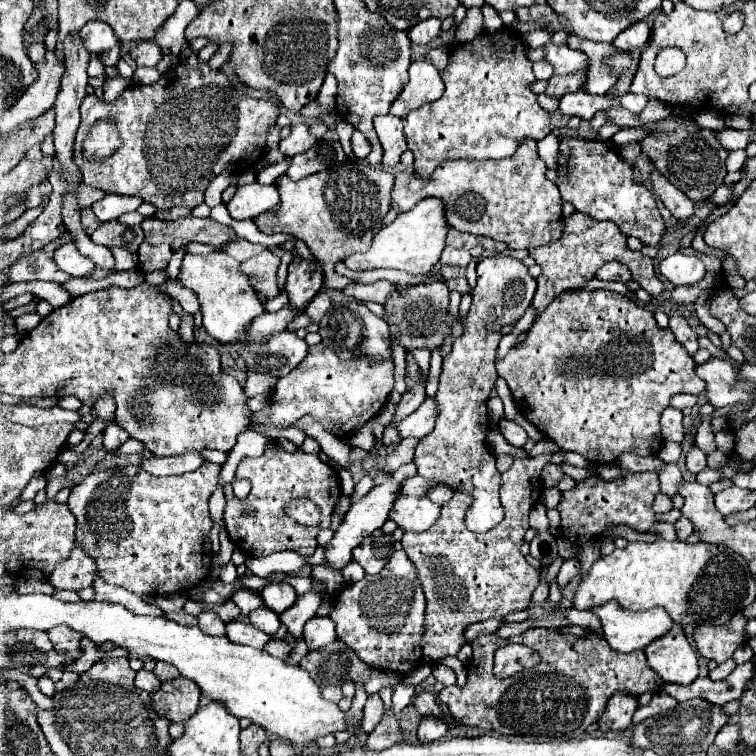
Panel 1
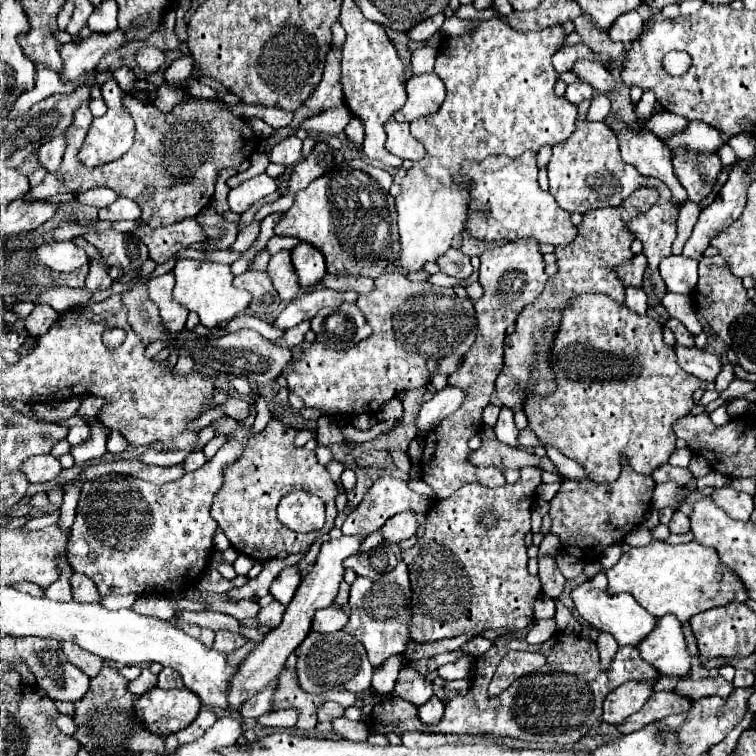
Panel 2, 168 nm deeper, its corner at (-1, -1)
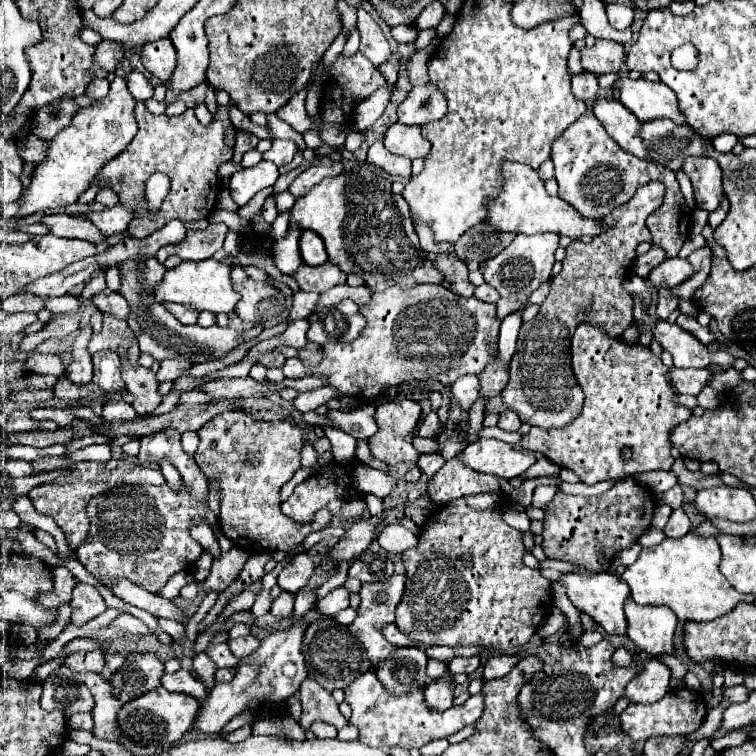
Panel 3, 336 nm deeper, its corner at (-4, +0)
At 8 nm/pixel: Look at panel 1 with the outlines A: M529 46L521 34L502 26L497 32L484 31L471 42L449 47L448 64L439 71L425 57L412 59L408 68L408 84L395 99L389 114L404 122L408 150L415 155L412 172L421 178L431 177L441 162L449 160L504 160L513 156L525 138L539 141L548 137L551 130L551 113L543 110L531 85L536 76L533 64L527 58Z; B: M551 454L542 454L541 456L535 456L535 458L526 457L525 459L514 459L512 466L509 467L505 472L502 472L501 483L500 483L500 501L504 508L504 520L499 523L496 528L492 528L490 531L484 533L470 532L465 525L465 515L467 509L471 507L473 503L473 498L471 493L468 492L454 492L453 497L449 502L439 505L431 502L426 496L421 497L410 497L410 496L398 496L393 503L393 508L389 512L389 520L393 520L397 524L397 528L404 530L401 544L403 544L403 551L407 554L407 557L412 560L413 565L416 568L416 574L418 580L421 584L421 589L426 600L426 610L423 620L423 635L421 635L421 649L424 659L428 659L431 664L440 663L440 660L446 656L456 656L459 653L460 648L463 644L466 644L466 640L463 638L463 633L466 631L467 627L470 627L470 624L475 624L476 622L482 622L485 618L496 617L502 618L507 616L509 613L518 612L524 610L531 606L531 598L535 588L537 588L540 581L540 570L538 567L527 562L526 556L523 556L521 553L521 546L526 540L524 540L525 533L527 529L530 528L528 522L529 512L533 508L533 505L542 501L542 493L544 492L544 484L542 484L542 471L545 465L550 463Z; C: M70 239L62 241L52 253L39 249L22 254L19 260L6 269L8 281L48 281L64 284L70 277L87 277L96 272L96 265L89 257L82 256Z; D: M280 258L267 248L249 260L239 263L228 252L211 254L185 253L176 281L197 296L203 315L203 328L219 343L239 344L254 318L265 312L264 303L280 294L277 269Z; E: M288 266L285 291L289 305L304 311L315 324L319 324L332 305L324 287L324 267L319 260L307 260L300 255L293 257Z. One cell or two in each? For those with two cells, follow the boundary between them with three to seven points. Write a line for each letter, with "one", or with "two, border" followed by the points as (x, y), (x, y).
A: two, border (440, 71), (443, 83), (441, 95), (434, 101), (412, 109), (401, 118)
B: two, border (441, 505), (438, 518), (429, 527), (420, 531), (405, 531)
C: two, border (51, 253), (54, 263), (70, 276)
D: two, border (240, 263), (238, 269), (249, 280), (250, 287), (263, 303)
E: two, border (324, 287), (305, 306), (304, 311)

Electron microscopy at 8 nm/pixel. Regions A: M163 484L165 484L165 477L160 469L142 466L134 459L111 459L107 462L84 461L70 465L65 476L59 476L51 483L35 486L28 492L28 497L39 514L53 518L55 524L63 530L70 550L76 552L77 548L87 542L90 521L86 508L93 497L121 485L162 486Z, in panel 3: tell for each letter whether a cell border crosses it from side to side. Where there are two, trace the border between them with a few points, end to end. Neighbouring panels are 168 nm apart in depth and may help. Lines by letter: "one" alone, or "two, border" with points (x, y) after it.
A: one

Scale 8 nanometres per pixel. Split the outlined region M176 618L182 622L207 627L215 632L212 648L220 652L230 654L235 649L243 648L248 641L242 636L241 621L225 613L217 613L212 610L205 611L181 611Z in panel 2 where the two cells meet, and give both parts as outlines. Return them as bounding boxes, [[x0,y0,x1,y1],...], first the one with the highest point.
[[176,610,243,636],[212,630,248,654]]

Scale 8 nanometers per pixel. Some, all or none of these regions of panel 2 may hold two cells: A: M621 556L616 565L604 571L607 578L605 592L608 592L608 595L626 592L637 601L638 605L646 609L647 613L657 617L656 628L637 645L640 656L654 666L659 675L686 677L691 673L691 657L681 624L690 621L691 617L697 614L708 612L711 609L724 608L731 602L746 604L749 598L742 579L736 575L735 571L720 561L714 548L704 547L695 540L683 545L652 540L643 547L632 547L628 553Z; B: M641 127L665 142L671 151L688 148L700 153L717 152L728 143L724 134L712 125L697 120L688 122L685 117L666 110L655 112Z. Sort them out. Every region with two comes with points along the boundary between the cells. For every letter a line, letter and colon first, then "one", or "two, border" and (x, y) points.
A: two, border (657, 618), (671, 613), (681, 623)
B: two, border (689, 122), (683, 130), (669, 136), (664, 141)

